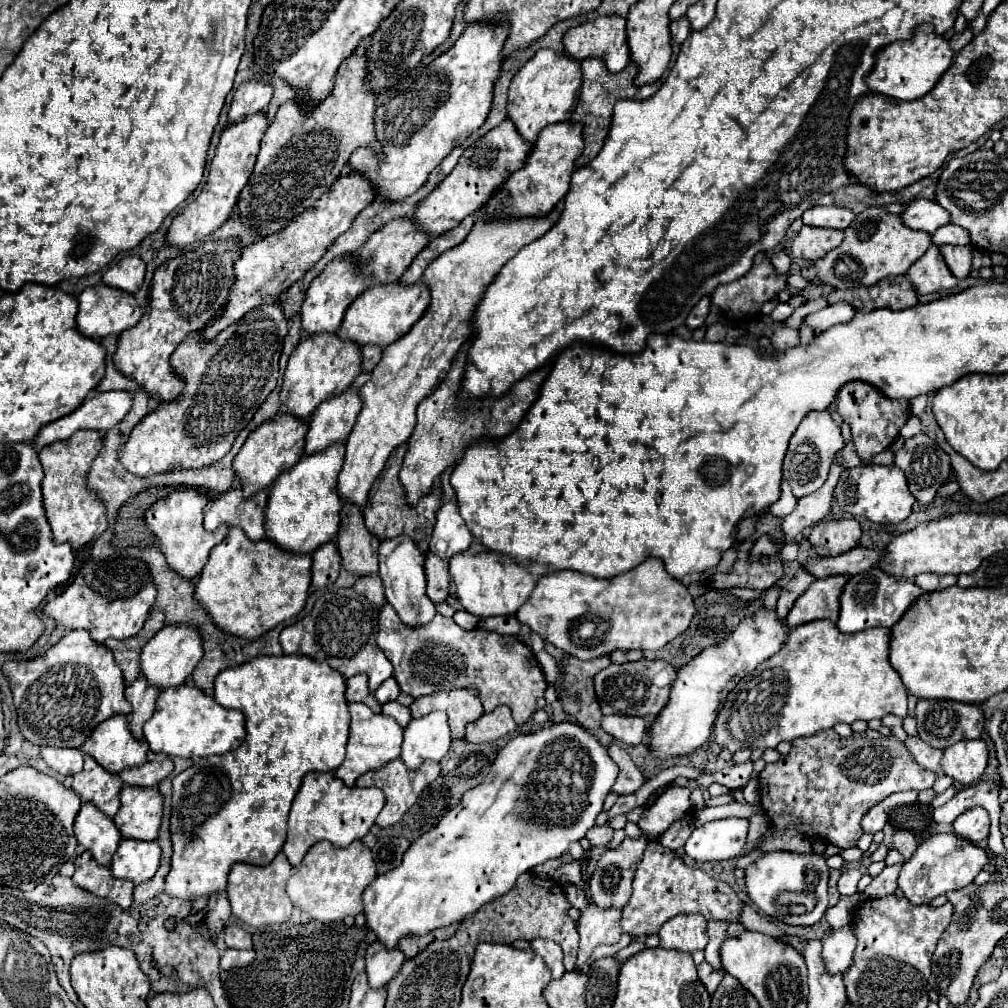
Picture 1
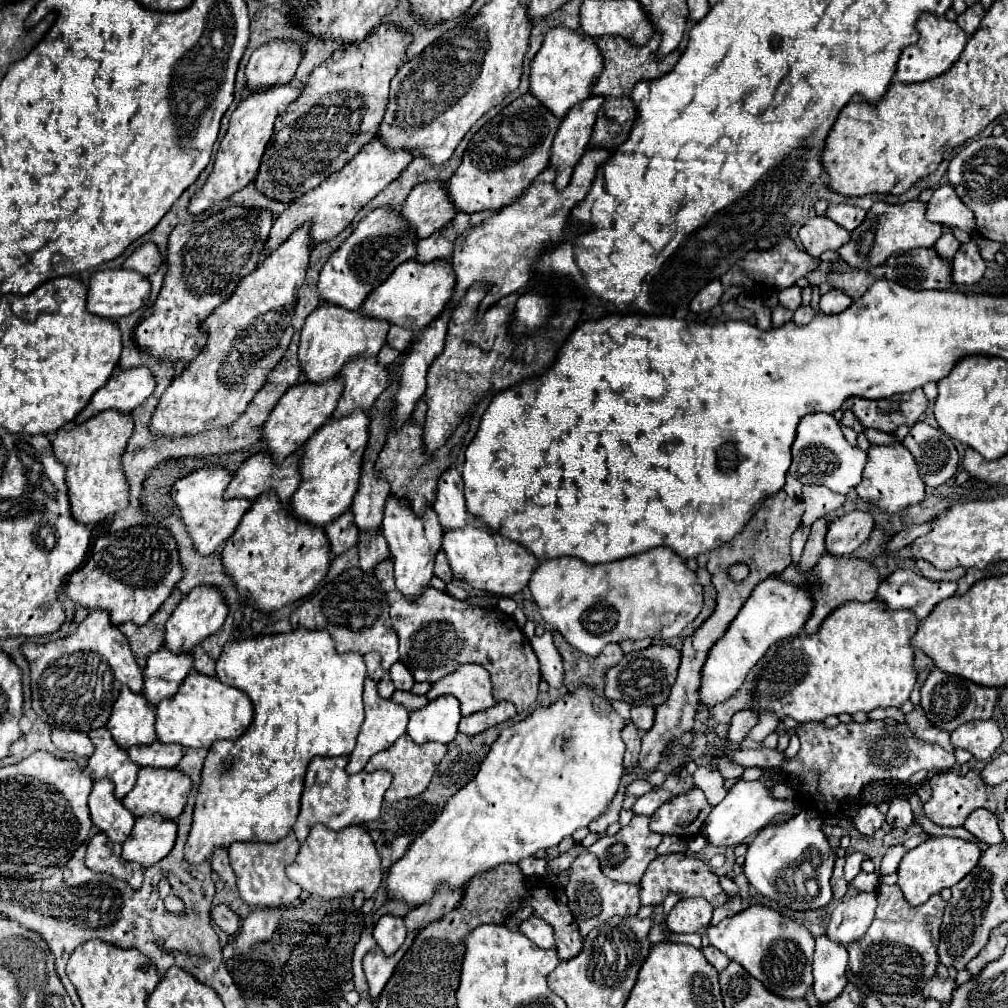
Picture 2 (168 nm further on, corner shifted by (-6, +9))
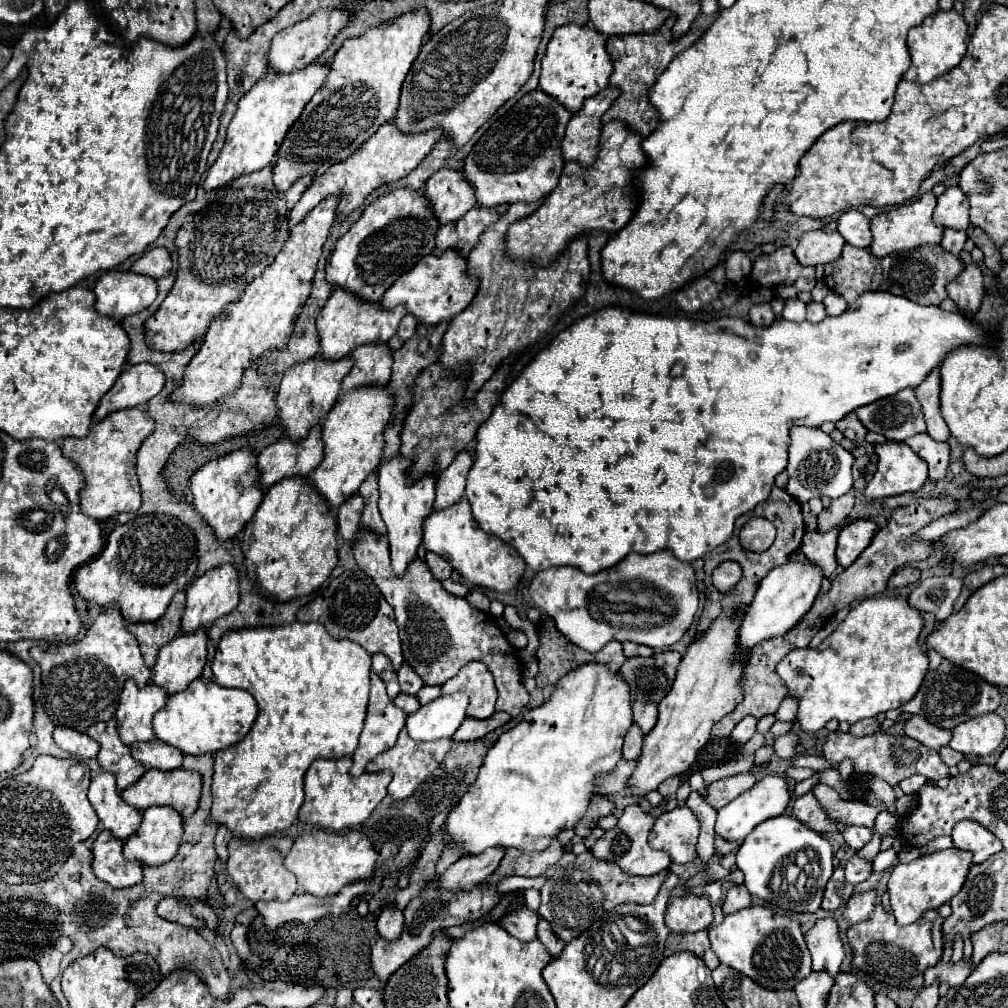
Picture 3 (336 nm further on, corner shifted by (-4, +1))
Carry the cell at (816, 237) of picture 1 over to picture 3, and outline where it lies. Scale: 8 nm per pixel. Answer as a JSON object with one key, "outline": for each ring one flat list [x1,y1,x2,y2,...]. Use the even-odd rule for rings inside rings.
{"outline":[[809,231,801,235,799,245,795,247,795,257,801,265,825,265,839,257,843,245,845,239,837,231]]}

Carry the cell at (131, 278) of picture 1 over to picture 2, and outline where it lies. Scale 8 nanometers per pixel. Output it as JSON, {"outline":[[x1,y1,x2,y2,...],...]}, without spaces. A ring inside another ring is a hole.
{"outline":[[143,243,141,247,137,247,123,263,123,269,131,269,141,273,143,277,153,275,161,265,161,253,157,249,155,243]]}

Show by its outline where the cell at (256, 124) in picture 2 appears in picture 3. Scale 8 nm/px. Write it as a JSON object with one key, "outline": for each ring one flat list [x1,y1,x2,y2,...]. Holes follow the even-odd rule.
{"outline":[[311,63,305,69,299,69,295,73,279,73,275,69,269,69,247,95,241,97,237,105,237,113,227,129,225,145,217,157,217,161,211,165,207,179,203,183,205,191,219,189,233,179,241,177,243,173,253,173,263,169,265,165,273,163,275,153,279,151,287,131,291,125,299,119,305,105,311,101,315,91,325,83,329,75,329,63]]}

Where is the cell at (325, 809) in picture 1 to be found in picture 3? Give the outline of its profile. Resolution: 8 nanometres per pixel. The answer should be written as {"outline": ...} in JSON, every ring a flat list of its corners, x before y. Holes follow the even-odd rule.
{"outline":[[351,757,341,759,315,759,305,773,305,801,299,809,299,821,317,825,329,831,341,831,345,827,363,823,371,811,387,795,387,785,393,779,391,771,363,773,359,777,349,775]]}

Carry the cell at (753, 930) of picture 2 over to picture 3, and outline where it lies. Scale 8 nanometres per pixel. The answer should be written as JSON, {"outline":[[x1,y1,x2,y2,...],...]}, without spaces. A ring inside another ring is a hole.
{"outline":[[747,907,725,915,719,925,707,929,711,949,727,967,751,977,767,989,793,989,807,973,811,973,811,957,805,945,799,921,777,915,769,907]]}

